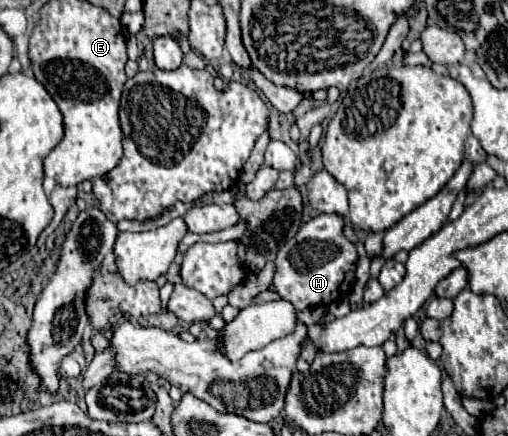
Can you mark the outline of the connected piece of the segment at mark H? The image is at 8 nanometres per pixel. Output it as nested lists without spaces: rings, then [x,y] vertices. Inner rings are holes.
[[[319,214],[301,226],[299,234],[279,250],[275,264],[277,272],[271,288],[281,294],[283,300],[291,302],[295,310],[305,310],[309,306],[327,306],[351,292],[355,268],[357,268],[357,248],[345,236],[345,218],[339,214]]]

